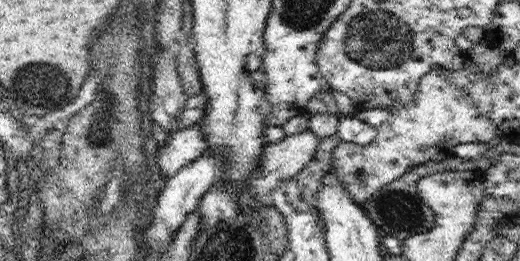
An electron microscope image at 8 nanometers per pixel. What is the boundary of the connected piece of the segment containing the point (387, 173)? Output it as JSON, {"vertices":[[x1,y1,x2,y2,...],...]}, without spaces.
{"vertices":[[433,65,422,76,418,93,412,102,396,108,388,120,376,127,376,138,368,146,340,140,332,156,332,169,344,183,348,194,364,206,380,188,390,184,422,161,442,161,452,156,454,146,462,143,484,143,500,139,498,126,474,105,467,90,446,79,445,67]]}

